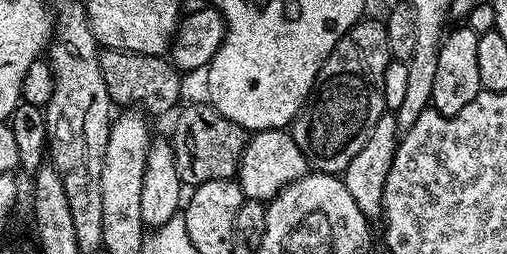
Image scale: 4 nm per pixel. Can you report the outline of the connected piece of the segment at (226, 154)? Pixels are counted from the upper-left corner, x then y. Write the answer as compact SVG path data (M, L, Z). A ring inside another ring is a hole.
M207 102L186 106L178 111L180 114L169 140L182 185L194 188L203 182L234 179L240 171L241 156L247 143L245 129L219 114Z

